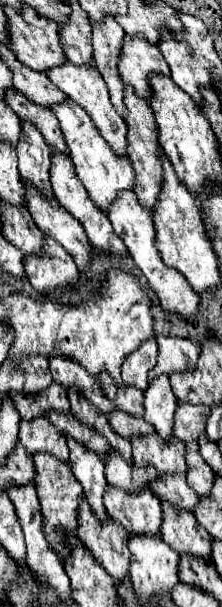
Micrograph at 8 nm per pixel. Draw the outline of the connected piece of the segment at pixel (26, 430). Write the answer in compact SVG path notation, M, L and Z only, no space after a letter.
M39 416L39 420L21 420L19 442L27 448L27 452L49 452L59 460L69 462L65 436L49 424L47 416Z

